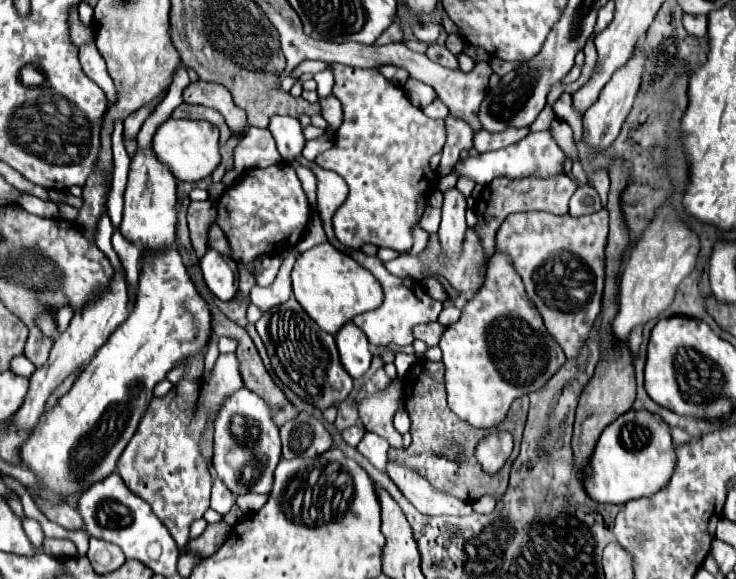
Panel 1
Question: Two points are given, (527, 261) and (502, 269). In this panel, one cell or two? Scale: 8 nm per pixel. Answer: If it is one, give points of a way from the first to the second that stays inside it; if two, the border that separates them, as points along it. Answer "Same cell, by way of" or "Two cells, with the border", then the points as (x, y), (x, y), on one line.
Two cells, with the border (496, 250), (509, 256), (516, 274), (520, 276), (524, 283), (528, 298), (532, 300), (538, 312), (542, 315), (544, 324), (553, 337)

